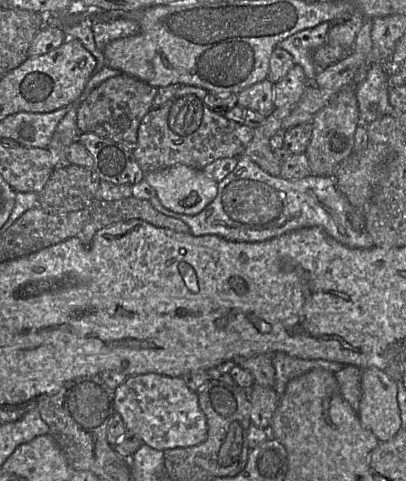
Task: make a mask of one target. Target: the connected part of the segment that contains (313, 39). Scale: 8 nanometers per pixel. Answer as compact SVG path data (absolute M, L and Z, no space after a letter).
M323 22L313 28L299 31L277 44L277 47L289 52L294 63L300 65L308 82L313 82L319 72L313 62L314 51L326 44L326 36L330 28L329 22Z

